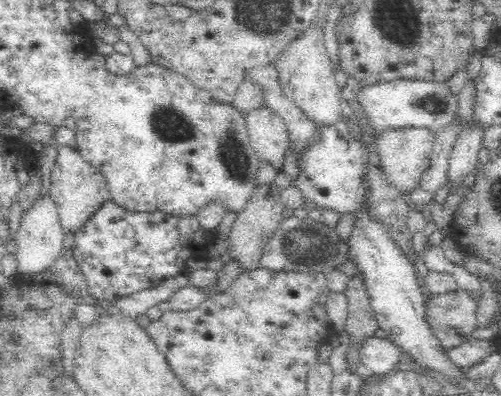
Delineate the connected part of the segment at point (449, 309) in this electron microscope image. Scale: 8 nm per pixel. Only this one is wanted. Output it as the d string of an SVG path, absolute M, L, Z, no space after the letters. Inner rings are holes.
M460 284L453 291L434 294L427 301L427 321L446 349L457 348L472 338L482 294Z

